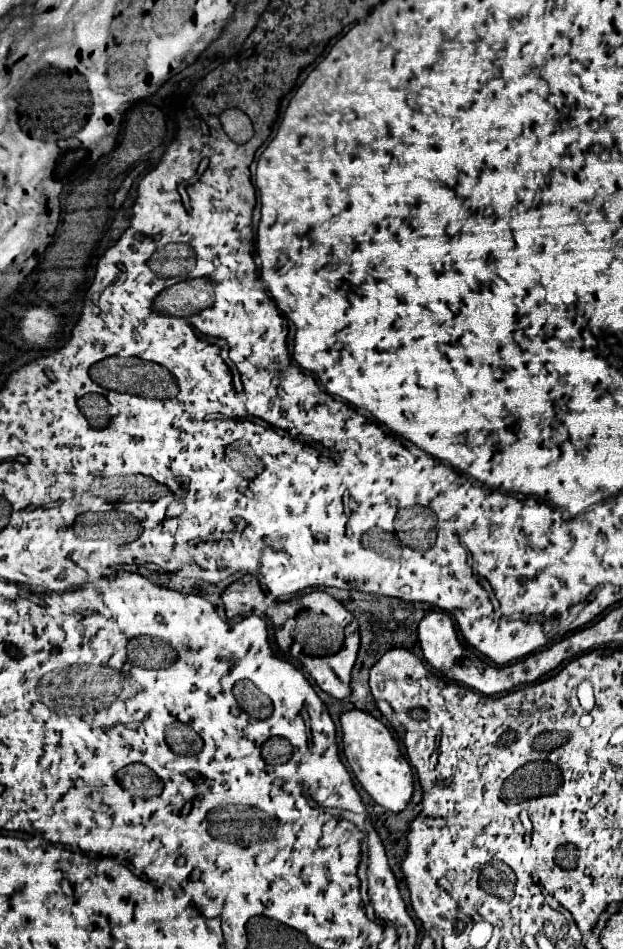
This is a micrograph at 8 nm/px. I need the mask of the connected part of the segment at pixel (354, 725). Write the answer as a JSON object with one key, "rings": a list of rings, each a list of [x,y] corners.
{"rings":[[[360,710],[346,712],[342,714],[340,722],[344,734],[342,736],[344,756],[362,788],[372,796],[376,804],[384,806],[394,814],[402,812],[408,806],[414,792],[414,774],[408,760],[402,756],[398,742],[392,738],[388,728],[368,712]]]}

